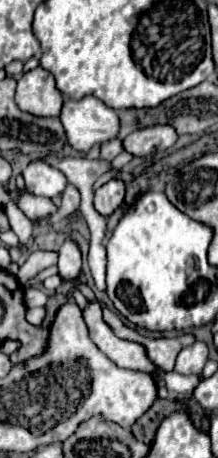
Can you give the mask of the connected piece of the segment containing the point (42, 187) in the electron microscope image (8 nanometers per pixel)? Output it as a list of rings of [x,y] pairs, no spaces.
[[[32,161],[24,167],[22,177],[26,181],[28,193],[40,197],[56,197],[66,187],[66,177],[56,167],[50,167],[46,161]]]

